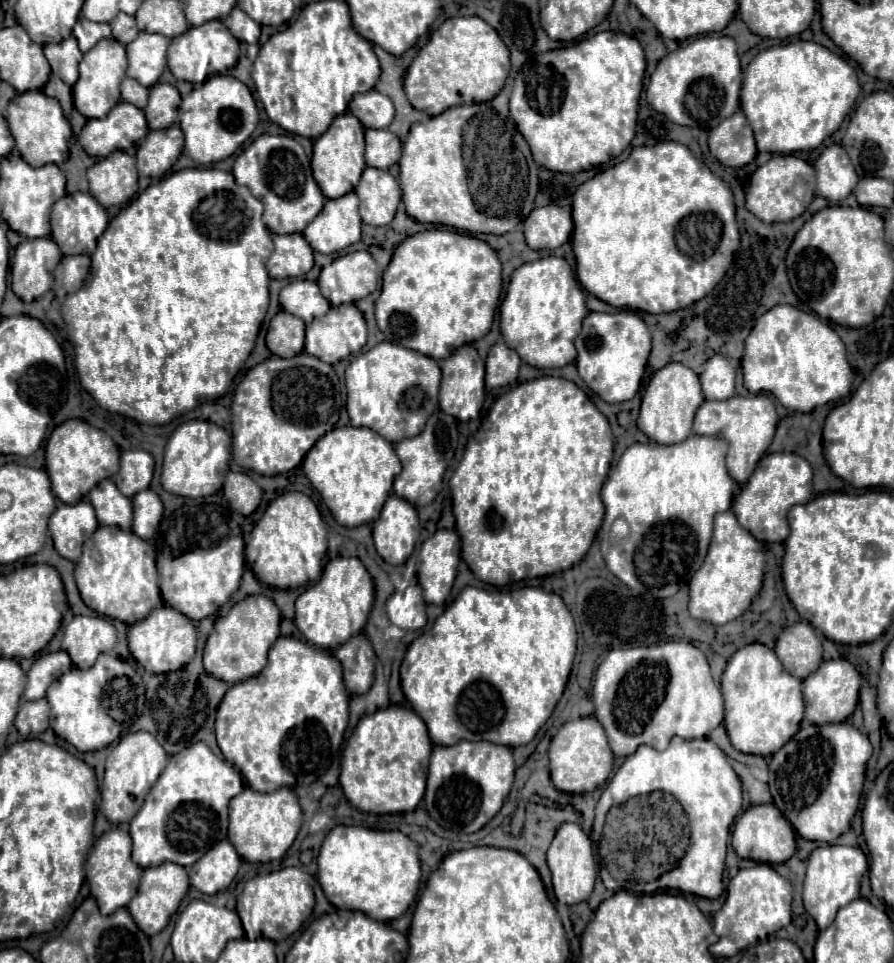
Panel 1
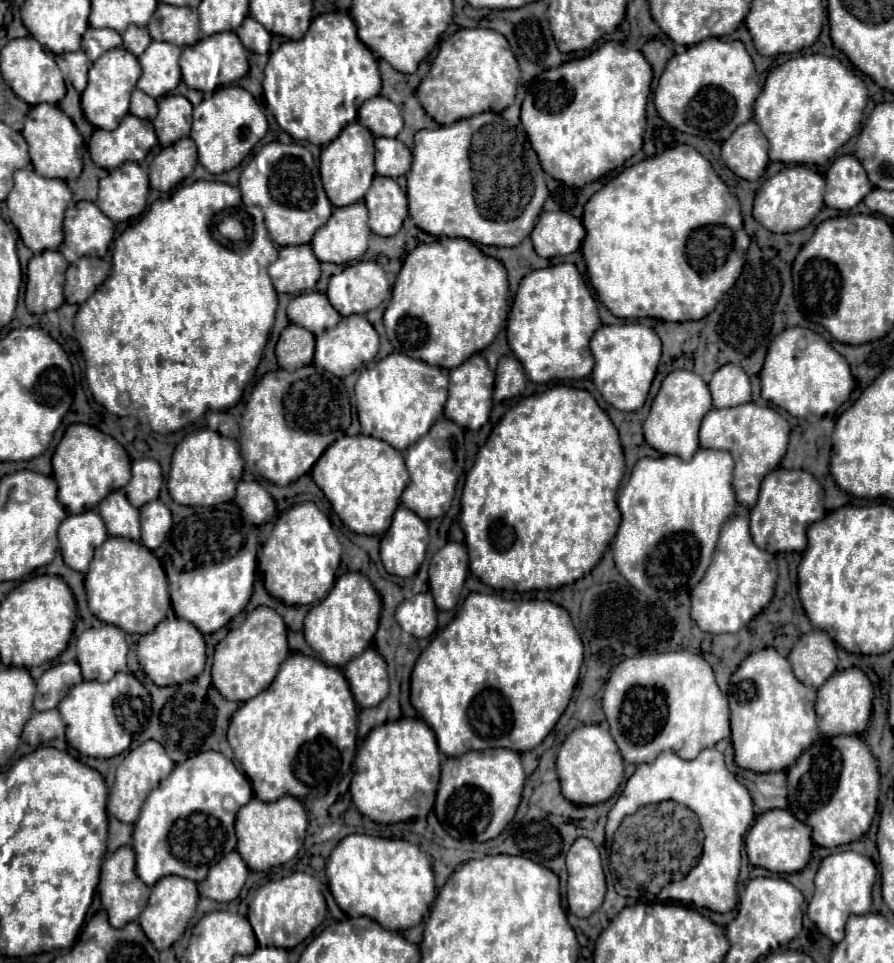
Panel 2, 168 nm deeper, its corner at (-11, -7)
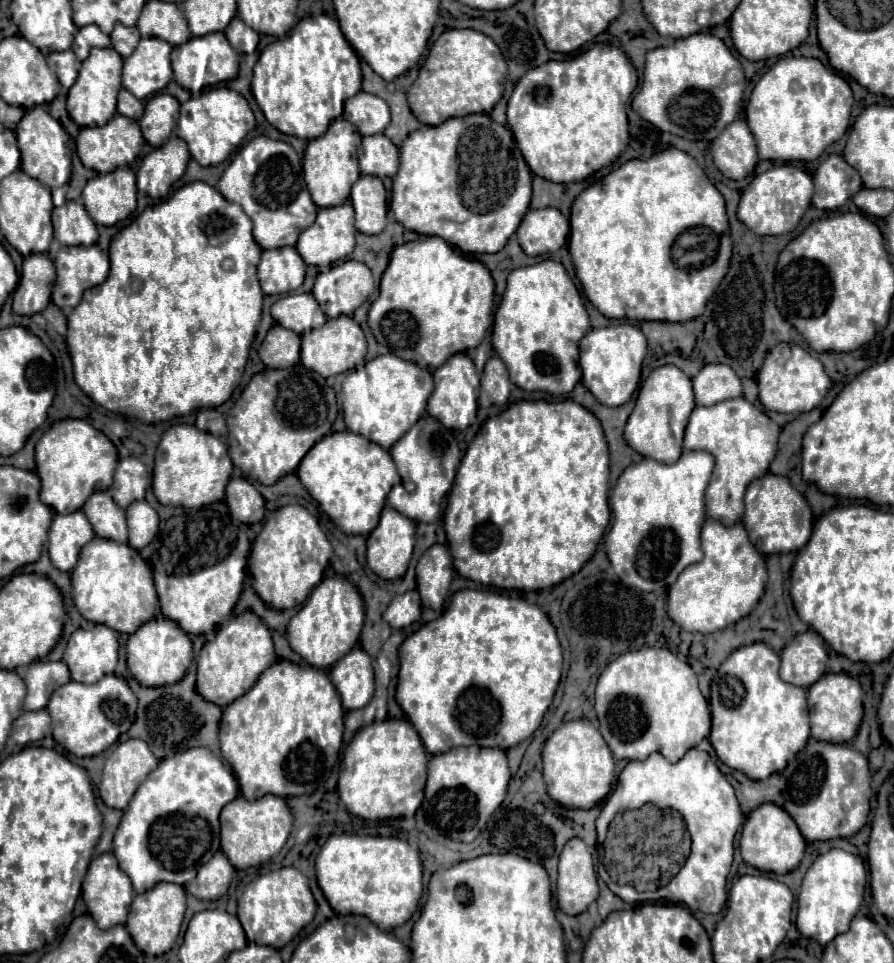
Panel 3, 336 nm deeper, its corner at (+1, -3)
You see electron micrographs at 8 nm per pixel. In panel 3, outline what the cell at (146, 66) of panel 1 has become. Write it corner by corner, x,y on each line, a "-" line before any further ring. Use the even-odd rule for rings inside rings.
145,38
135,48
133,56
125,58
123,62
123,88
133,92
139,100
161,92
171,76
171,44
159,38

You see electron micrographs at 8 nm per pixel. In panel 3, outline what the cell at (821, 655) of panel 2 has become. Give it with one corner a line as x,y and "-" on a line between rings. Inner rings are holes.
817,632
797,634
781,652
781,678
789,684
809,688
825,674
827,652

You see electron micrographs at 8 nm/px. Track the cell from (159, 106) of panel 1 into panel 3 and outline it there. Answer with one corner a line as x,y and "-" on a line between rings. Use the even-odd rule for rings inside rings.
159,92
147,102
139,126
145,140
151,146
157,148
165,144
165,140
171,136
173,128
177,126
177,112
179,112
179,102
167,92

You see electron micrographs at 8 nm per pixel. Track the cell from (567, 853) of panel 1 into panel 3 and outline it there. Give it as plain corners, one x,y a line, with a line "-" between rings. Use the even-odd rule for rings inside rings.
579,838
569,840
558,863
557,904
569,914
577,916
589,908
599,896
599,884
593,868
591,852

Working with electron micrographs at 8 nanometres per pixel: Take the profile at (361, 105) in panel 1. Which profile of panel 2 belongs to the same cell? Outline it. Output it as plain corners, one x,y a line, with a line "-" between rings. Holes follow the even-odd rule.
383,96
367,100
359,108
357,120
365,124
373,136
397,136
403,128
401,108

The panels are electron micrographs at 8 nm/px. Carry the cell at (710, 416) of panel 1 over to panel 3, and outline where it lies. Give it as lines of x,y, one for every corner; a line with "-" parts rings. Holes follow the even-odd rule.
743,396
737,400
723,400
721,404
715,406
695,406
691,416
689,416
689,424
685,428
685,440
683,440
683,448
685,450
705,450
715,458
715,470
711,476
711,482
707,486
705,492
705,508
707,508
707,516
719,520
725,526
733,526
741,520
743,516
743,496
745,490
749,486
751,480
761,478
767,474
771,460
777,454
777,438
781,434
781,428
759,408
755,408
751,402
747,402

